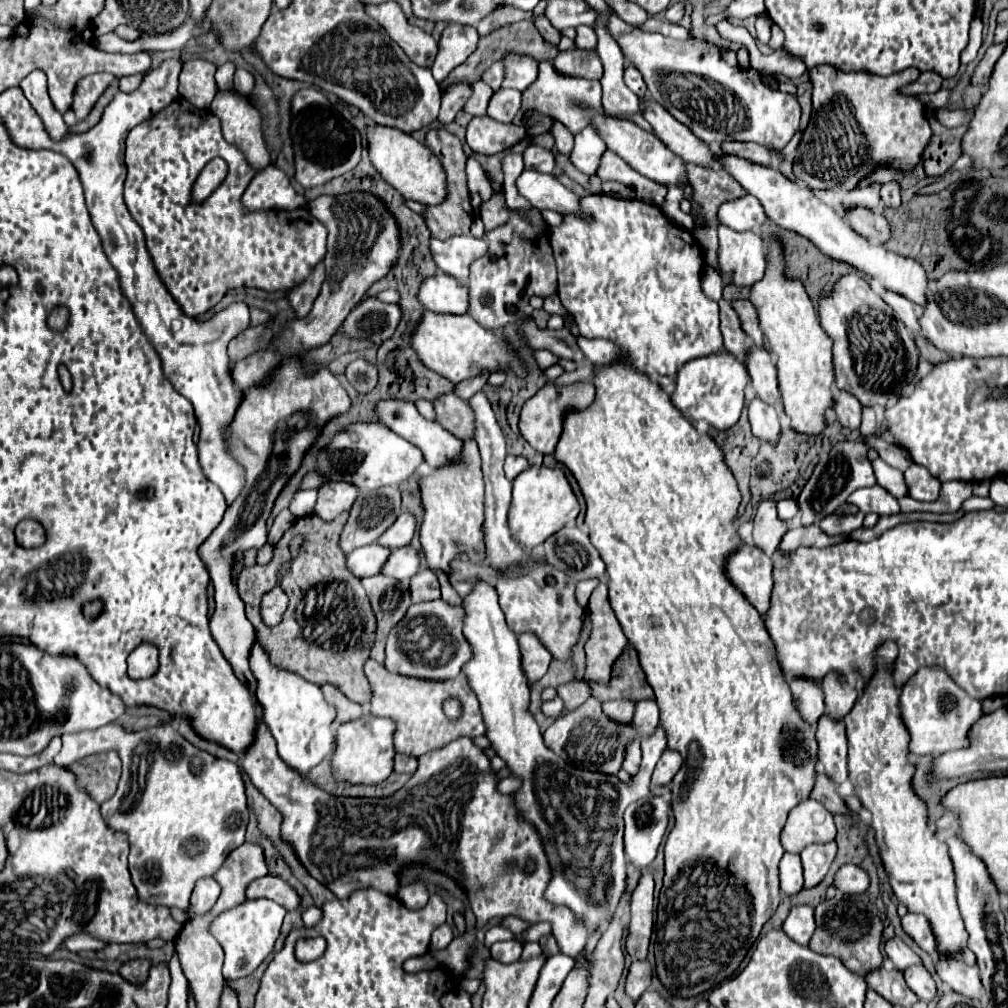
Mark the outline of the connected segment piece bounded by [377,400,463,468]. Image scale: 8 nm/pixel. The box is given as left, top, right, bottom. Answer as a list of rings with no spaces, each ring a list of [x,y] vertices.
[[[385,400],[385,402],[379,402],[377,404],[377,416],[379,420],[389,426],[395,434],[399,434],[401,438],[405,438],[407,442],[415,444],[423,456],[425,456],[425,462],[429,464],[429,468],[439,468],[439,466],[445,466],[449,464],[451,460],[459,458],[461,450],[463,450],[463,442],[459,438],[455,438],[451,432],[447,432],[443,426],[439,426],[439,422],[429,422],[425,420],[415,404],[411,402],[399,402],[399,400]]]

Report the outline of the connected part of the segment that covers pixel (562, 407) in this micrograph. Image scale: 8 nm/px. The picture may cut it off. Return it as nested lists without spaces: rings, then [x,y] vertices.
[[[581,380],[575,384],[565,384],[565,386],[547,384],[529,402],[525,402],[525,406],[521,410],[519,430],[535,450],[539,450],[543,454],[553,454],[555,446],[559,442],[559,436],[563,432],[565,414],[587,410],[587,406],[593,402],[595,402],[595,386],[591,380]]]

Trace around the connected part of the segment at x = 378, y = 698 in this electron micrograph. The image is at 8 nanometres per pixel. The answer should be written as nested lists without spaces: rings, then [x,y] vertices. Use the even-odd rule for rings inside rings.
[[[369,658],[365,664],[365,674],[373,688],[373,700],[371,700],[371,714],[385,716],[395,720],[395,748],[399,754],[407,756],[421,756],[429,750],[439,750],[441,746],[447,746],[453,742],[453,738],[459,738],[463,734],[467,736],[483,736],[487,732],[483,724],[483,714],[479,710],[477,696],[473,694],[471,686],[465,682],[465,674],[459,674],[453,680],[425,680],[425,678],[409,678],[395,672],[389,672],[383,664]],[[447,698],[459,698],[463,702],[463,716],[459,720],[449,720],[443,714],[441,704]]]

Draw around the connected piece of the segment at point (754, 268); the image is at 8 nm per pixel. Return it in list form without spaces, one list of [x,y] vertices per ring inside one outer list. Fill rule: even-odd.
[[[719,226],[719,266],[725,274],[733,278],[735,286],[753,286],[765,276],[765,248],[763,240],[755,232],[735,232],[727,226]]]

